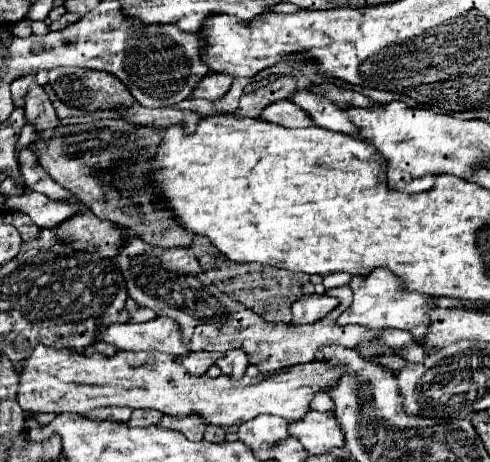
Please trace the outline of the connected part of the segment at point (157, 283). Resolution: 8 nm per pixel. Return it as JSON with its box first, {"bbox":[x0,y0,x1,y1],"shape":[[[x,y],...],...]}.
{"bbox":[117,229,371,373],"shape":[[[129,229],[127,243],[121,247],[117,257],[117,267],[121,269],[129,297],[139,305],[157,311],[161,317],[169,317],[181,325],[183,343],[191,351],[229,351],[243,349],[251,365],[257,365],[261,373],[279,371],[299,363],[309,363],[317,349],[323,345],[343,345],[359,347],[359,341],[371,335],[371,329],[359,325],[339,327],[337,318],[353,300],[352,290],[348,285],[327,290],[327,294],[337,298],[340,304],[327,317],[311,325],[285,325],[285,323],[267,323],[261,315],[253,313],[239,301],[225,297],[215,285],[203,281],[203,269],[197,265],[197,259],[189,247],[179,247],[179,259],[175,257],[177,249],[163,249],[141,241],[131,235]]]}

